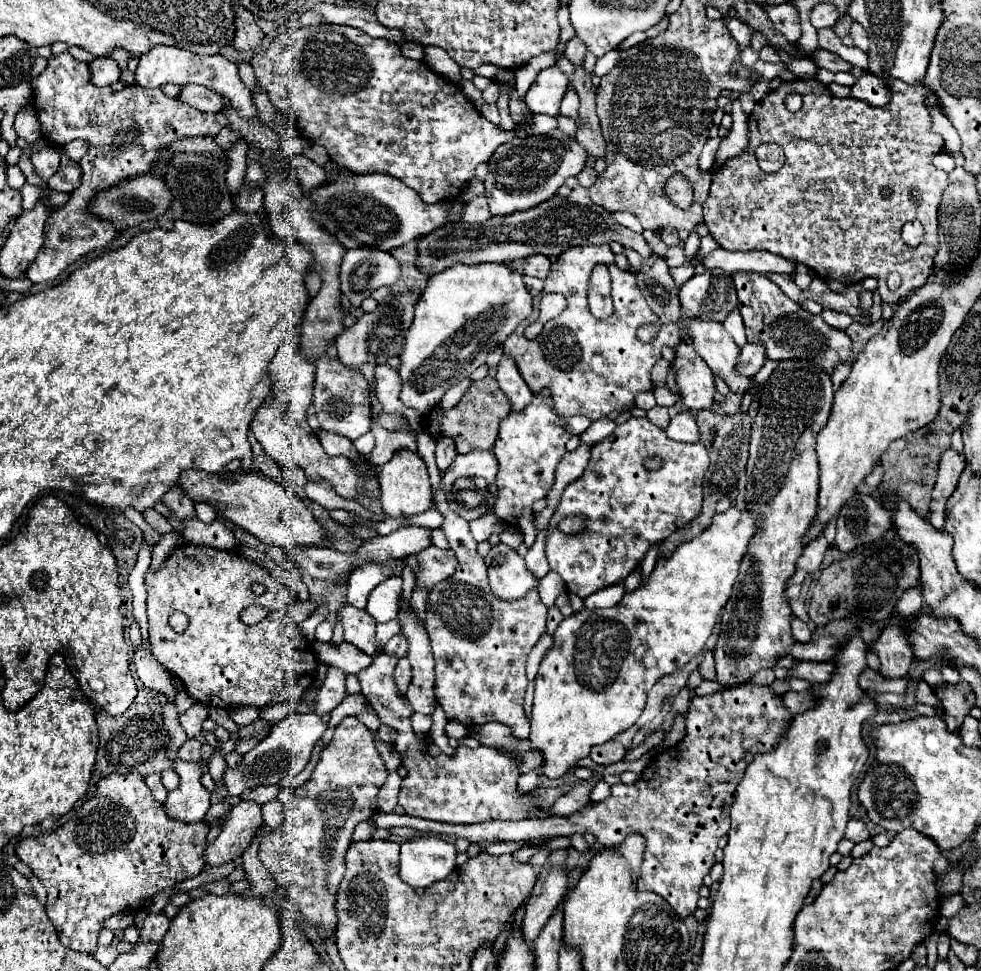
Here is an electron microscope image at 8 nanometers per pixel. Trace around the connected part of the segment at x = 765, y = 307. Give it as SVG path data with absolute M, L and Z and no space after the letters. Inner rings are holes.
M735 272L733 282L739 296L739 312L745 322L747 340L765 346L767 358L771 360L807 360L833 374L835 366L847 362L853 354L851 338L829 326L821 316L805 312L797 302L787 298L781 288L763 274Z

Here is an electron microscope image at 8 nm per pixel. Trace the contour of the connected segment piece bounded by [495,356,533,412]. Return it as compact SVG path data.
M507 356L499 362L495 378L499 380L499 388L511 402L511 410L519 412L533 400L533 392L527 388L525 380L519 376L519 370L515 368L513 360L507 360Z

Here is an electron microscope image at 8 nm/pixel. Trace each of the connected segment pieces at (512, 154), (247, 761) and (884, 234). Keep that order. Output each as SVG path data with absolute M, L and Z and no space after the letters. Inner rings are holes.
M551 130L543 136L527 136L511 140L515 148L503 148L503 144L493 152L487 162L489 172L485 176L485 196L489 202L491 216L505 216L517 210L529 210L543 200L555 196L557 188L563 186L565 178L577 176L589 154L577 144L575 136L565 136L561 130Z
M310 712L307 714L290 713L281 722L271 726L271 732L267 738L263 738L253 750L243 754L241 762L235 768L225 768L223 784L227 786L231 796L241 796L245 790L257 788L257 786L269 786L279 784L285 776L299 774L305 764L309 762L311 750L315 742L321 739L328 728L328 723L321 716Z
M817 78L783 82L777 90L759 100L749 114L749 148L745 154L729 158L715 172L709 198L703 204L705 224L719 246L725 250L767 250L805 264L827 282L839 280L847 286L873 276L879 280L877 292L887 304L895 304L909 290L921 288L931 274L933 258L939 248L937 210L941 194L949 184L947 172L931 164L931 158L943 150L943 138L931 132L931 112L925 104L931 90L925 82L907 84L899 78L887 78L887 88L891 100L879 108L857 98L835 98ZM789 94L803 98L799 112L787 110L785 98ZM761 142L775 142L783 148L785 164L781 170L767 174L757 166L755 148ZM885 188L891 190L887 198L883 196ZM913 190L919 192L917 202L911 196ZM907 220L919 220L925 228L925 238L917 248L905 246L899 236ZM891 272L899 272L901 276L901 286L895 292L887 286L887 274Z

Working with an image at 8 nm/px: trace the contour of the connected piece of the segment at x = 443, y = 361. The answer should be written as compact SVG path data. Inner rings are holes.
M487 262L487 264L453 264L451 268L433 274L415 306L413 324L405 336L405 346L401 358L399 374L403 378L401 402L409 408L415 408L421 414L433 410L433 404L457 382L469 378L479 366L485 364L487 354L501 346L511 332L531 314L531 294L523 282L523 274L515 266L505 262Z

